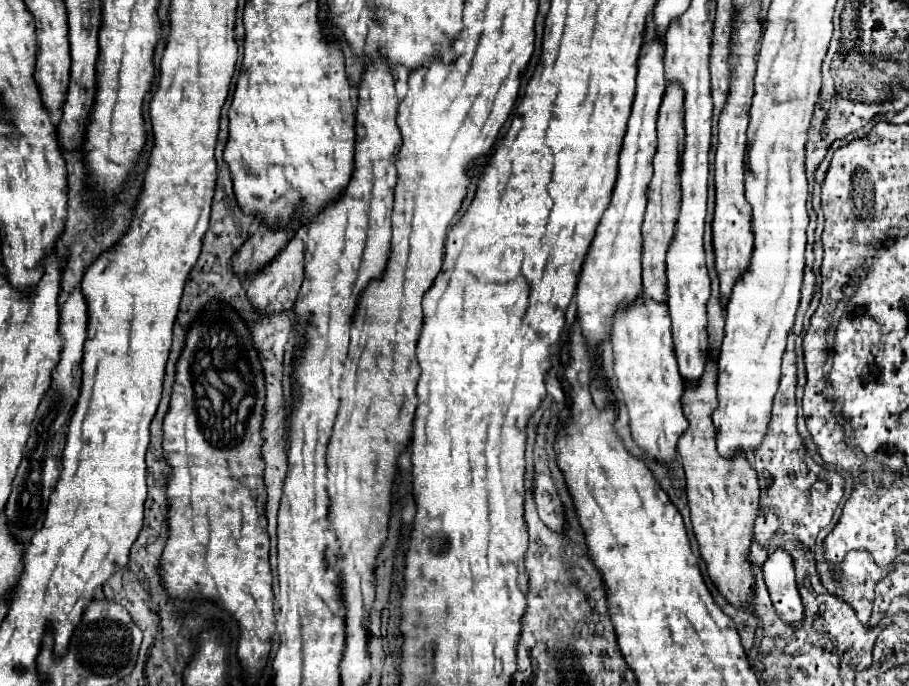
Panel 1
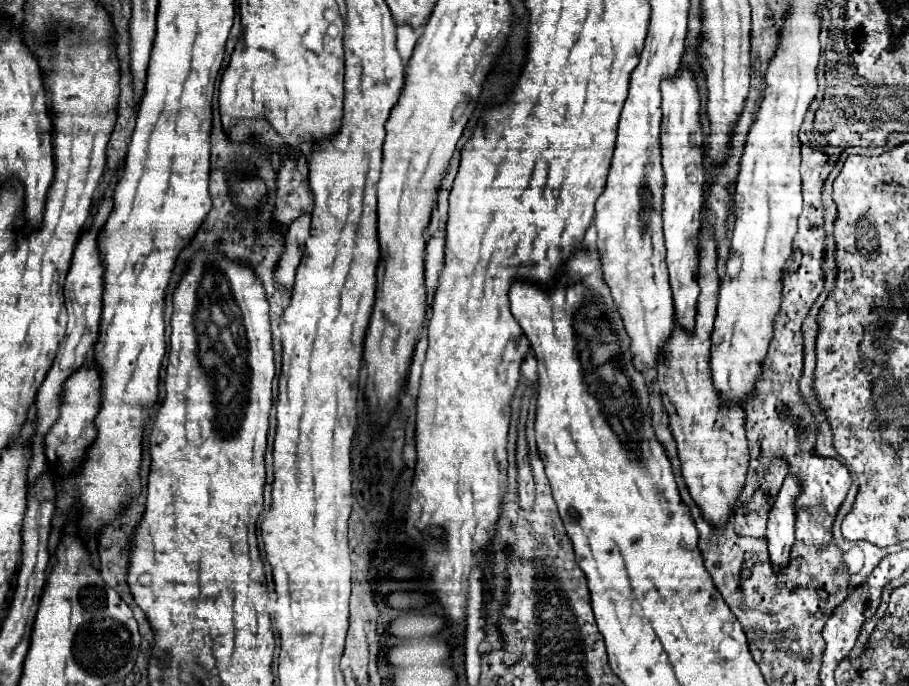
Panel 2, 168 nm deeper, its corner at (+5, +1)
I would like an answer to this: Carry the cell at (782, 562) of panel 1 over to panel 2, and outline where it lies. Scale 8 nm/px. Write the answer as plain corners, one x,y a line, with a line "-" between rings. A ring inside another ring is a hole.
792,475
784,479
784,485
780,487
780,493
770,509
768,515
768,529
766,529
766,539
768,539
768,551
770,559
776,571
784,569
788,565
790,557
790,547
794,543
794,523
796,523
796,499
802,493
800,481

